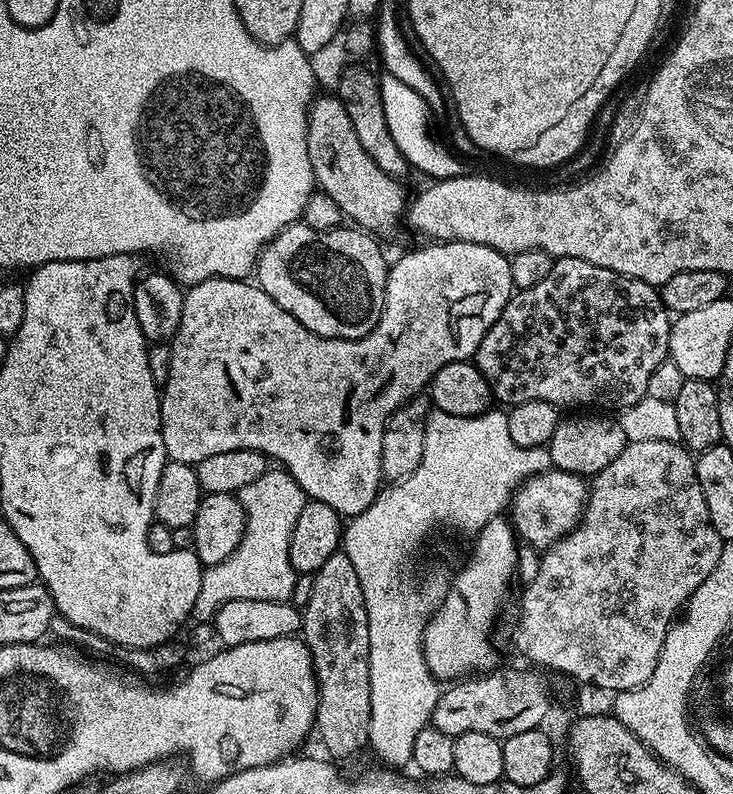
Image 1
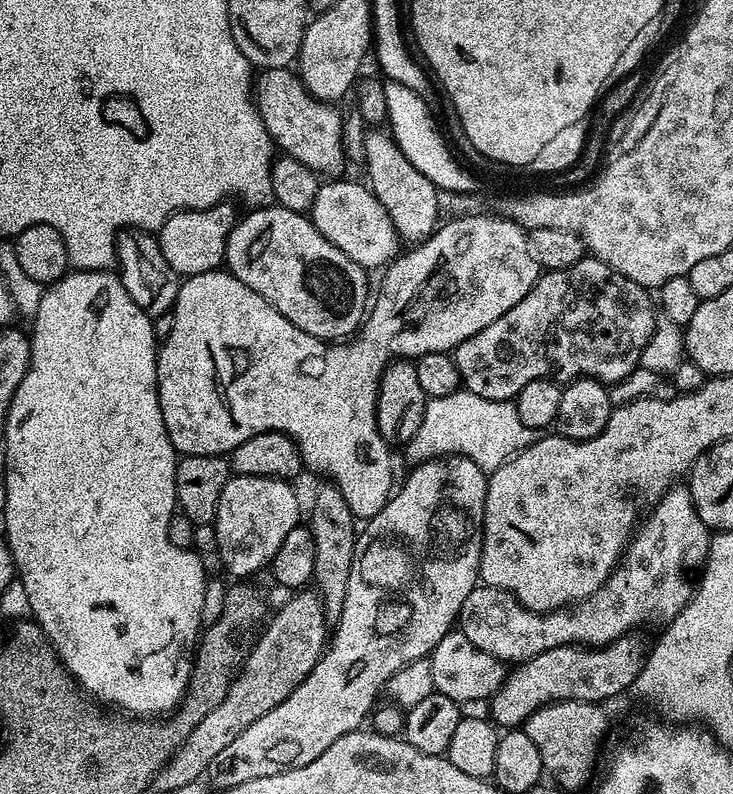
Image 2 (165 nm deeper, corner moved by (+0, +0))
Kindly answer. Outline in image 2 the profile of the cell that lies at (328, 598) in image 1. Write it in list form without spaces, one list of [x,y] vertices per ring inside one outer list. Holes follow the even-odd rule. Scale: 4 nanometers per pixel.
[[[324,482],[312,500],[312,521],[310,527],[314,538],[314,588],[324,604],[324,613],[329,621],[339,620],[342,606],[346,602],[346,590],[350,582],[350,566],[354,562],[354,550],[358,535],[358,524],[352,515],[350,506],[346,506],[346,498],[342,498],[342,490],[338,490],[331,482]]]

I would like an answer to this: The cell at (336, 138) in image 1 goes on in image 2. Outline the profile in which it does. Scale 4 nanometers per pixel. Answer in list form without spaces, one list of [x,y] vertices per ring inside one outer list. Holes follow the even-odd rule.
[[[291,67],[266,68],[255,77],[254,99],[262,122],[273,145],[283,155],[293,156],[302,166],[310,166],[317,174],[336,174],[346,164],[344,121],[339,107],[311,96],[299,75]]]

